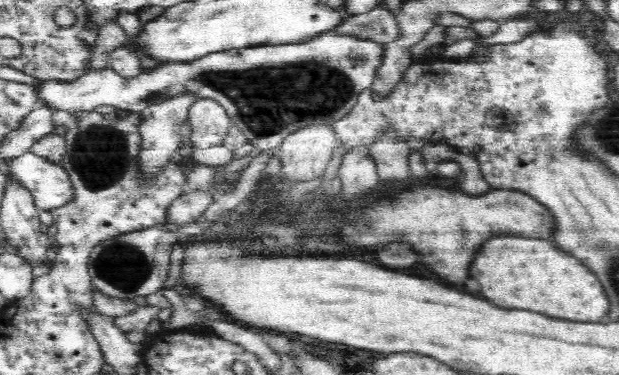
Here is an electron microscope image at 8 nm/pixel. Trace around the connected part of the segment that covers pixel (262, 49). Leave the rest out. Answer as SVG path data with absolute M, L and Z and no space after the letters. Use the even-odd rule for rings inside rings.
M332 31L332 32L320 33L317 37L314 37L312 40L304 41L304 43L294 43L294 44L284 44L284 45L250 46L249 48L232 49L232 50L229 50L226 52L210 53L209 55L206 55L205 57L200 57L198 60L195 60L195 61L171 62L170 64L158 65L155 69L152 69L152 70L144 70L143 69L143 71L140 72L140 75L138 75L138 77L134 77L134 78L124 78L124 77L120 76L120 73L116 72L115 70L112 70L111 68L108 68L108 69L104 69L104 70L94 70L94 71L90 71L90 72L85 72L79 79L76 79L75 81L40 80L38 85L32 86L32 87L35 87L35 93L38 93L37 99L38 99L39 104L45 105L45 107L49 107L49 109L53 109L54 112L65 111L65 112L71 113L73 115L82 113L82 112L86 112L86 113L93 112L93 109L96 109L96 107L100 107L100 105L112 105L112 107L116 107L119 109L128 110L130 112L141 113L142 111L145 111L147 105L150 105L154 101L164 101L164 100L166 100L166 97L177 96L178 94L187 94L187 93L197 94L198 99L211 99L211 100L217 101L225 109L225 111L227 112L227 115L231 118L232 124L236 128L240 128L240 130L242 130L242 133L248 138L248 142L252 143L252 145L254 145L254 147L258 147L258 149L261 149L261 152L264 152L264 151L268 151L268 149L269 150L279 149L282 145L283 139L288 134L294 133L295 130L297 130L298 128L302 128L302 126L318 125L318 122L328 122L332 126L333 123L337 123L338 121L340 121L340 119L344 119L344 117L348 117L348 113L350 113L350 111L352 111L352 108L356 105L358 95L360 95L360 93L365 89L369 89L372 91L372 98L374 99L374 101L382 100L381 95L377 95L376 92L374 92L374 90L372 90L372 85L375 81L375 72L380 68L380 63L382 63L382 61L383 61L384 53L385 53L385 47L384 47L384 43L382 43L382 42L370 40L370 38L361 38L360 36L355 36L354 34L340 34L338 32Z

